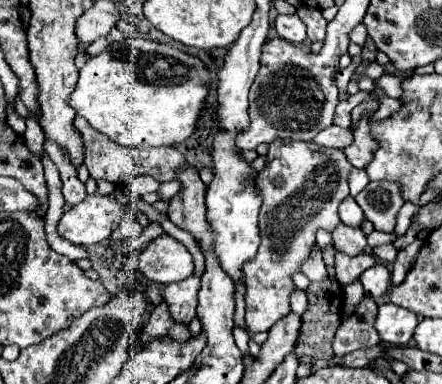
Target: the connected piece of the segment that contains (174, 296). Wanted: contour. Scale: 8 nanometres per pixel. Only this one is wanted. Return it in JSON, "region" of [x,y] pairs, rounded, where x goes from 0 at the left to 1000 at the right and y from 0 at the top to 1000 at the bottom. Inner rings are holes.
{"region":[[[430,716],[421,732],[371,747],[367,784],[380,794],[389,836],[425,846],[439,831],[448,758],[452,758],[452,727],[443,716]]]}

